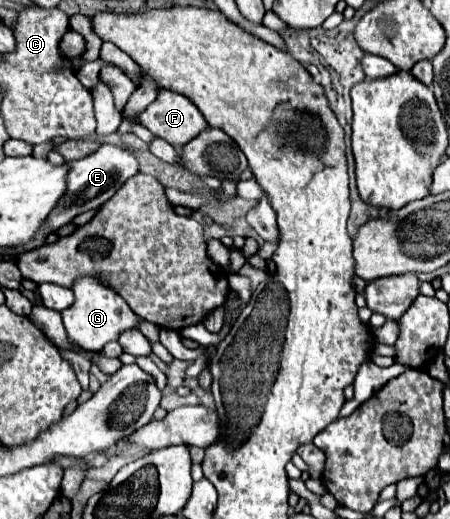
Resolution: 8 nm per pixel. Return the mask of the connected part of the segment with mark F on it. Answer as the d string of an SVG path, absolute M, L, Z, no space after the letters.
M159 88L155 102L139 114L139 122L173 146L183 146L207 128L203 114L185 96Z

